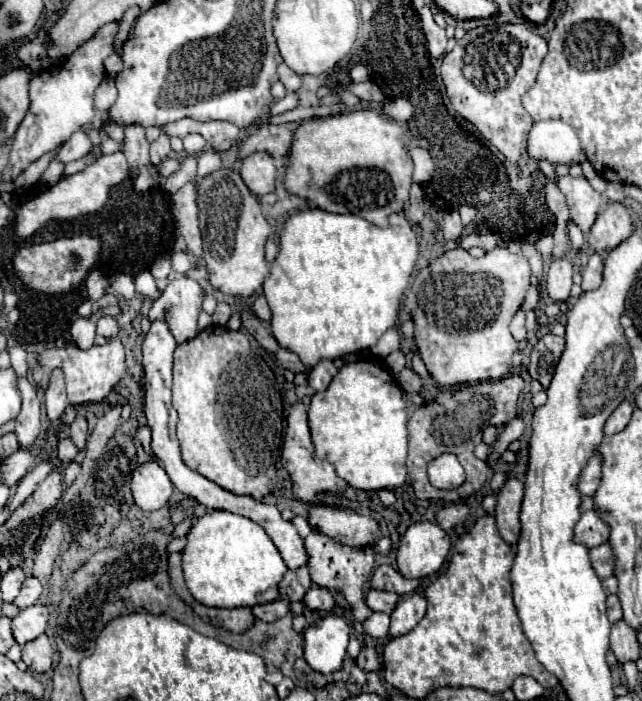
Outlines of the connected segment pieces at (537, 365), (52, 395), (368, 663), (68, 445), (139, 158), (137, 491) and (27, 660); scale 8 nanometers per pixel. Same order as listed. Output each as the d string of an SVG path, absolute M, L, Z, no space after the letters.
M546 334L538 340L538 344L534 346L534 350L530 354L528 370L544 388L548 388L562 352L564 352L564 338Z
M52 370L50 374L50 384L46 388L46 412L50 420L60 418L60 414L66 410L68 400L66 400L66 384L64 384L64 372L62 370Z
M364 646L356 658L356 664L362 668L362 670L378 670L378 656L376 656L376 650L372 646Z
M60 440L58 442L58 454L60 454L60 462L68 464L68 462L72 462L76 458L78 450L76 450L76 446L74 446L72 440Z
M126 126L126 136L124 136L124 146L122 146L124 156L128 158L128 164L148 164L148 142L144 138L144 128L142 126Z
M158 462L140 464L132 474L134 502L146 512L154 512L166 506L172 496L172 490L174 486L166 470Z
M46 634L34 638L32 642L28 642L24 648L22 648L22 660L24 664L32 670L32 672L48 672L50 670L50 664L52 664L52 646L46 638Z

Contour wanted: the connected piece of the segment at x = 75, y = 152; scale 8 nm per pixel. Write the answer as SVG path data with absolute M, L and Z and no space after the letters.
M78 130L70 136L68 142L62 144L62 150L56 154L56 158L62 162L72 162L88 152L90 152L90 138L84 134L84 130Z

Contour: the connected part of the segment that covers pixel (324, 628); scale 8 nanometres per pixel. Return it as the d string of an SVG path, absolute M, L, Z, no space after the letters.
M326 616L304 630L304 658L322 674L336 672L342 666L348 648L350 626L340 616Z

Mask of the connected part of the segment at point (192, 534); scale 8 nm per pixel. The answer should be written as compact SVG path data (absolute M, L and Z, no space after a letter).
M224 510L206 512L188 532L182 568L190 594L204 606L240 608L268 604L280 598L280 582L288 572L278 548L264 528L246 516Z

